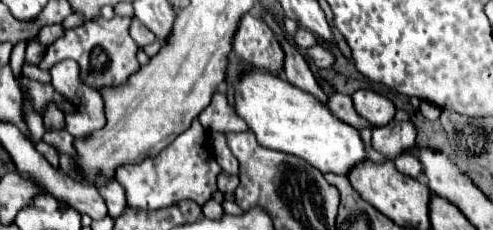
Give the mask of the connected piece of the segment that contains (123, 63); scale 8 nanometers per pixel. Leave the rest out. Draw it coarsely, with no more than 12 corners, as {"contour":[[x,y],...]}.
{"contour":[[98,17],[66,29],[40,67],[80,65],[94,89],[140,67],[132,17]]}

